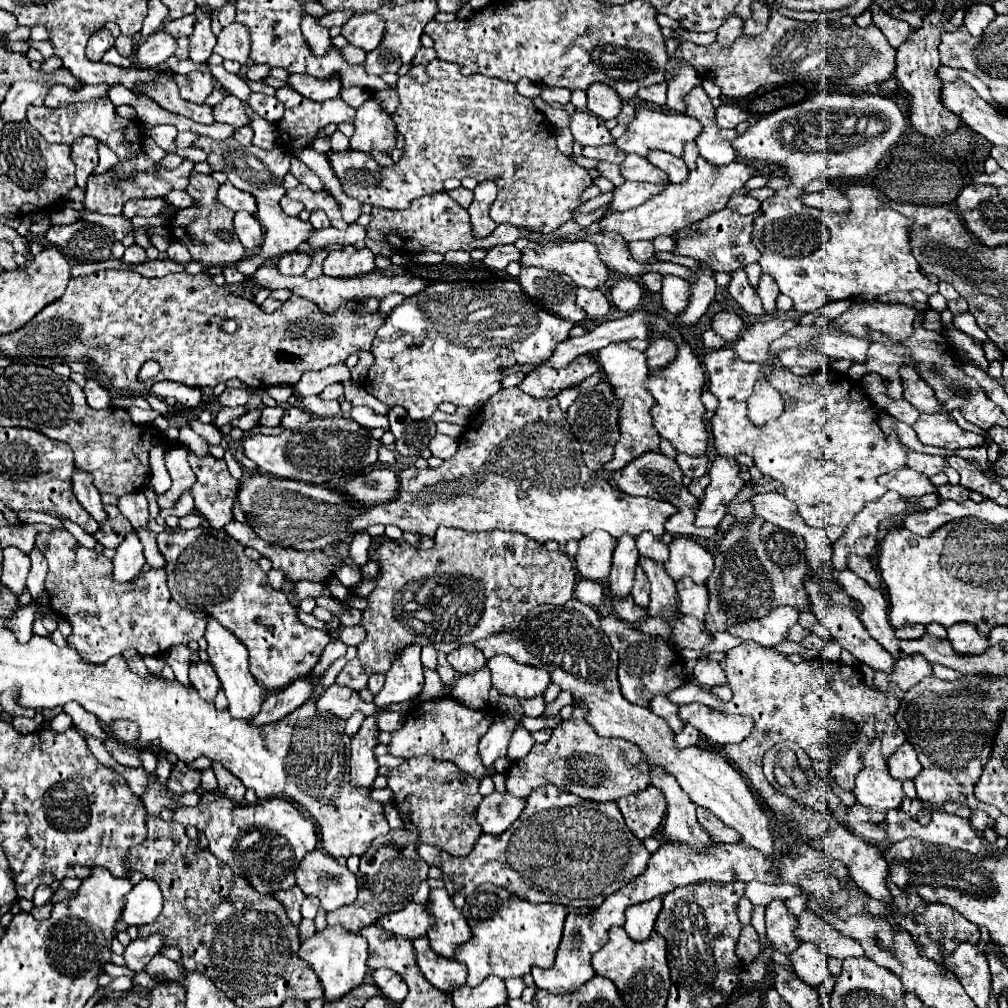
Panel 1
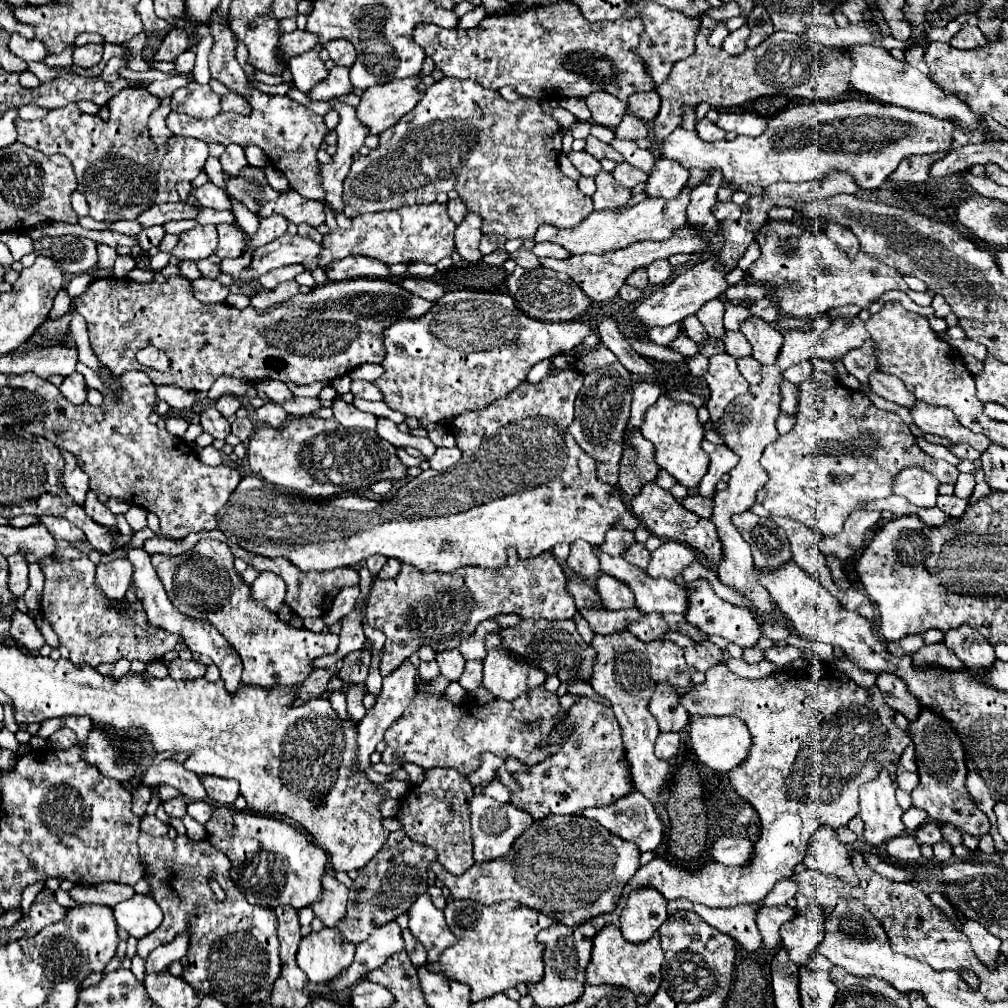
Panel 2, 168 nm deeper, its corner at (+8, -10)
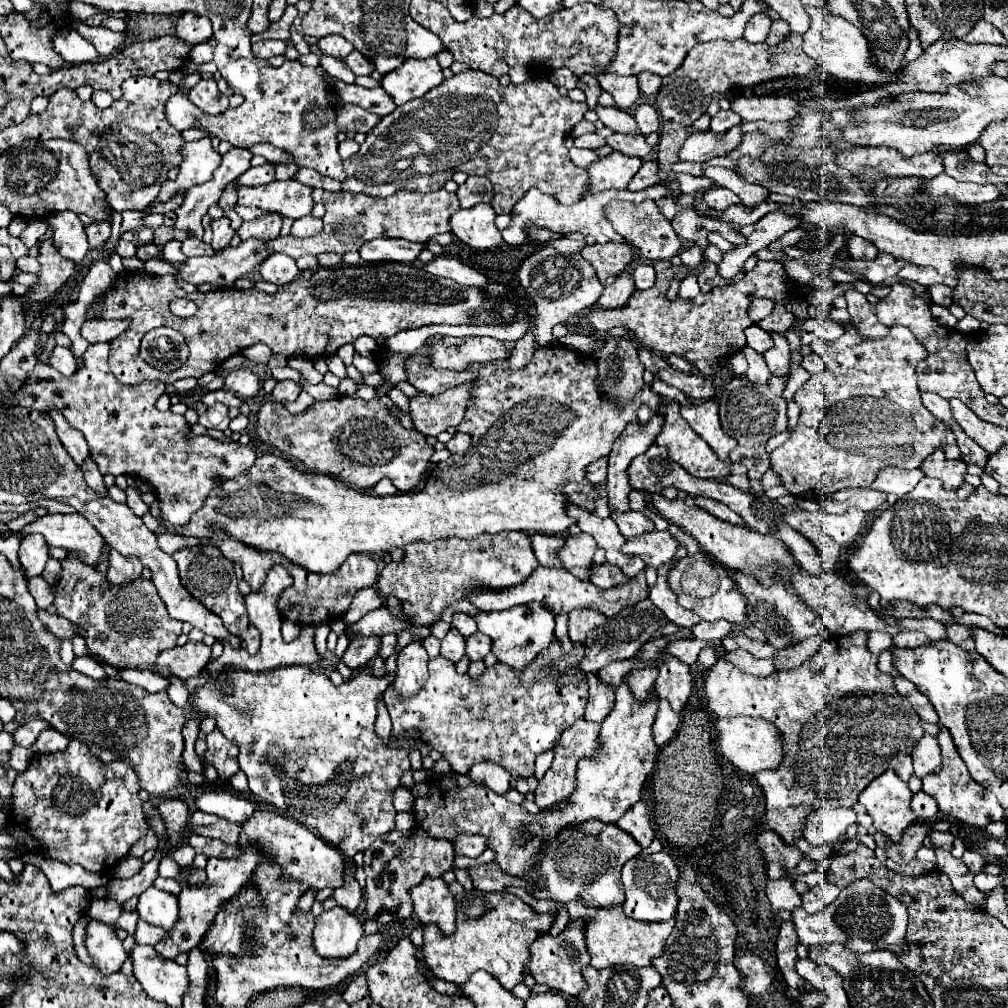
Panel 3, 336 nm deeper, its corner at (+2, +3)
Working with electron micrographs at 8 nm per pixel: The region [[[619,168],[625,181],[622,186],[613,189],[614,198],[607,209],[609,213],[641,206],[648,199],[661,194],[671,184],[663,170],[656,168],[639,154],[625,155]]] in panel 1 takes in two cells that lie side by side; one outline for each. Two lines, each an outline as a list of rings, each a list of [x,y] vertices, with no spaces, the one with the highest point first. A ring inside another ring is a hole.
[[[630,153],[625,155],[625,159],[619,165],[622,177],[625,181],[639,181],[651,184],[661,184],[669,181],[668,175],[650,164],[645,157],[639,154]]]
[[[624,181],[620,187],[613,189],[613,199],[609,203],[608,212],[613,211],[623,212],[641,206],[648,199],[661,194],[665,188],[671,183],[669,181],[662,182],[661,184],[651,184],[639,181]]]

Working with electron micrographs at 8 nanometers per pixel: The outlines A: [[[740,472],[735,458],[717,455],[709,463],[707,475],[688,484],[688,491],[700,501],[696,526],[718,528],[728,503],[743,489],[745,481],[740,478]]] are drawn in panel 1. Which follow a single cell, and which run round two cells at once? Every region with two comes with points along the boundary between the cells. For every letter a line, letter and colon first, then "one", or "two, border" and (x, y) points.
A: two, border (707, 474), (709, 481), (704, 488), (701, 501)

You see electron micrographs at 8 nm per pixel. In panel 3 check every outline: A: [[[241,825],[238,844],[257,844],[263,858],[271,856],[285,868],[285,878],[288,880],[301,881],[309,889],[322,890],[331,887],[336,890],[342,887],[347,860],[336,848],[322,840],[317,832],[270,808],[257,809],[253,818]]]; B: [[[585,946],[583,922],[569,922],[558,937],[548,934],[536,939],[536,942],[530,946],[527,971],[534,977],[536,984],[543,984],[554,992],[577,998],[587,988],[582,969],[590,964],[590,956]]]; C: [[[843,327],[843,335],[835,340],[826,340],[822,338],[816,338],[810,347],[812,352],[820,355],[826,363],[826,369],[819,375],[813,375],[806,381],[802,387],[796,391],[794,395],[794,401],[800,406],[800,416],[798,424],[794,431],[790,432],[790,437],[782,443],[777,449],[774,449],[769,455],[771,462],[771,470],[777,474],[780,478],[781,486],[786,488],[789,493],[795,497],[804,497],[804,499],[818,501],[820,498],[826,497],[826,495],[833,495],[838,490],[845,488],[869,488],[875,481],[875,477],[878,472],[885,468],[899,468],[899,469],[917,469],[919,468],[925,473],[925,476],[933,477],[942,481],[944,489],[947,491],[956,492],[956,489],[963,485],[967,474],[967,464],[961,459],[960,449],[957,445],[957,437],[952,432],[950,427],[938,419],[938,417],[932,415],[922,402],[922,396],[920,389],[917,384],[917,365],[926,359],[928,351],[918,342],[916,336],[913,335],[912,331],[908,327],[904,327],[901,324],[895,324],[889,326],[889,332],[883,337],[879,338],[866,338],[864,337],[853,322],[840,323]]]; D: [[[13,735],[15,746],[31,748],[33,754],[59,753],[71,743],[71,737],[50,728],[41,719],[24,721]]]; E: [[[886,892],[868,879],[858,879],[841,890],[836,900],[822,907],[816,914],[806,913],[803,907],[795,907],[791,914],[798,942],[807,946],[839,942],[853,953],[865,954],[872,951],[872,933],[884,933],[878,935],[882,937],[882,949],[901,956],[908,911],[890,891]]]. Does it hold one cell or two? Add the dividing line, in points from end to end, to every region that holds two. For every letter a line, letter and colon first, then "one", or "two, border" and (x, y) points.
A: one
B: one
C: two, border (960, 458), (950, 458), (942, 450), (937, 449), (921, 463), (920, 468)
D: two, border (49, 728), (44, 728), (37, 735), (31, 747)
E: one

